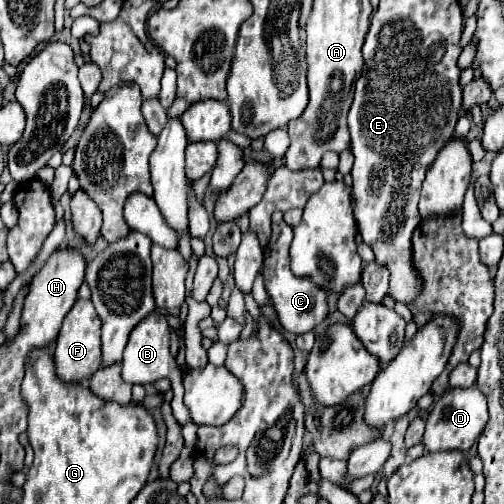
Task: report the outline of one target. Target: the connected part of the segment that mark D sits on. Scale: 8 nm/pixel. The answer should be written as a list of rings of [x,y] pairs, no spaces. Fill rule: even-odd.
[[[477,386],[471,388],[449,388],[431,408],[427,418],[427,428],[423,434],[423,444],[427,452],[441,452],[441,450],[459,450],[467,452],[473,442],[483,432],[489,420],[487,414],[487,398]]]

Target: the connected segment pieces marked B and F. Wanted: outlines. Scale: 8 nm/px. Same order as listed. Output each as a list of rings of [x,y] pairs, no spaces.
[[[153,312],[151,316],[143,318],[133,328],[129,342],[125,346],[125,352],[123,352],[123,380],[129,380],[129,384],[153,384],[161,378],[170,379],[173,390],[173,400],[171,400],[173,416],[181,426],[185,426],[189,422],[189,412],[185,410],[185,404],[183,404],[181,371],[175,358],[169,352],[169,344],[171,344],[171,332],[169,332],[169,324],[167,324],[165,316]]]
[[[77,300],[75,306],[63,320],[61,332],[55,340],[55,366],[57,376],[63,382],[85,382],[101,366],[101,320],[93,308],[91,300]]]

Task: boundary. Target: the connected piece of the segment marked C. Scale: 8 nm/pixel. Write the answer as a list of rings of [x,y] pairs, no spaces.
[[[285,222],[273,224],[273,234],[269,238],[269,244],[265,246],[265,288],[271,296],[271,302],[277,310],[279,322],[287,332],[303,334],[313,330],[325,316],[327,316],[327,292],[313,284],[309,276],[295,276],[289,266],[289,244],[293,240],[293,228]]]

